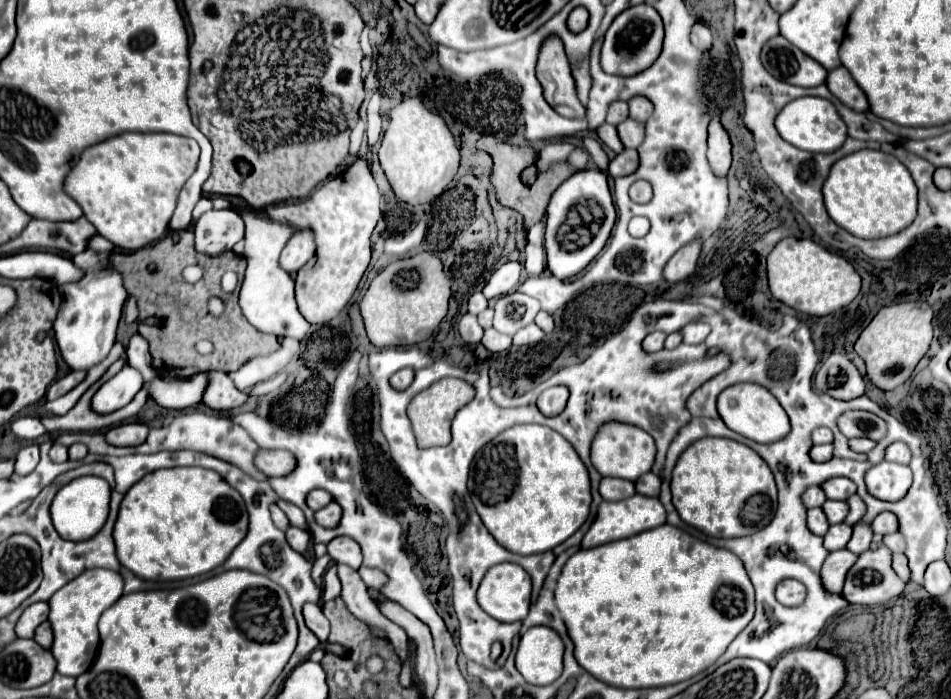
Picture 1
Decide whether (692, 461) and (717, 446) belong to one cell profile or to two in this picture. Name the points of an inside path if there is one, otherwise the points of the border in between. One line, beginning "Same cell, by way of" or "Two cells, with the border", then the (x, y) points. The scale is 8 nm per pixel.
Same cell, by way of (700, 465), (721, 451)

